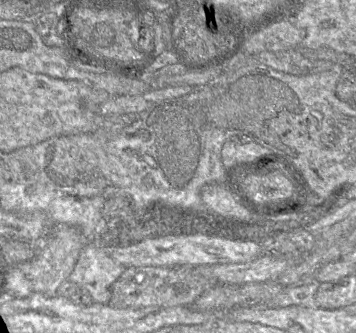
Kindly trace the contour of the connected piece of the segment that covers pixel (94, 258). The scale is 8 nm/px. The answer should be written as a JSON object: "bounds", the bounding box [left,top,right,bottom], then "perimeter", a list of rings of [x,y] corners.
{"bounds":[57,244,127,303],"perimeter":[[[88,244],[82,250],[71,275],[57,292],[64,296],[75,296],[74,285],[80,283],[91,293],[95,302],[107,303],[112,296],[113,285],[127,268],[100,246]]]}

